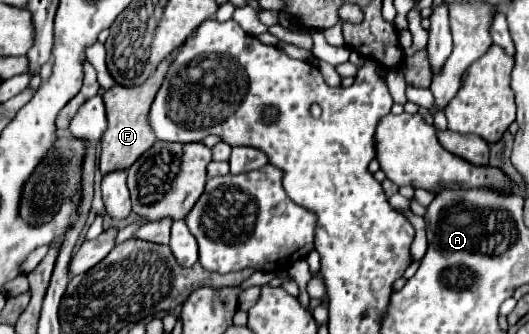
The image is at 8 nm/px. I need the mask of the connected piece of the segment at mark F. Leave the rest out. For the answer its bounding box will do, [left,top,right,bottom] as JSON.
[101,54,173,174]

